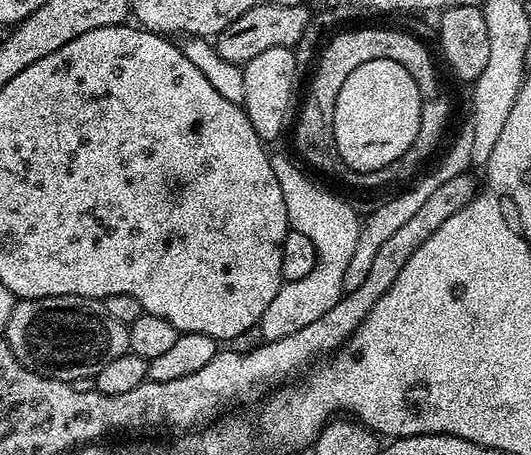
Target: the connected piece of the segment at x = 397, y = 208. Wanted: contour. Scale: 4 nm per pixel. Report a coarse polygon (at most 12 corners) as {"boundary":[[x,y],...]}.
{"boundary":[[464,124],[444,163],[363,219],[345,291],[358,288],[378,248],[426,196],[472,166],[474,132]]}

